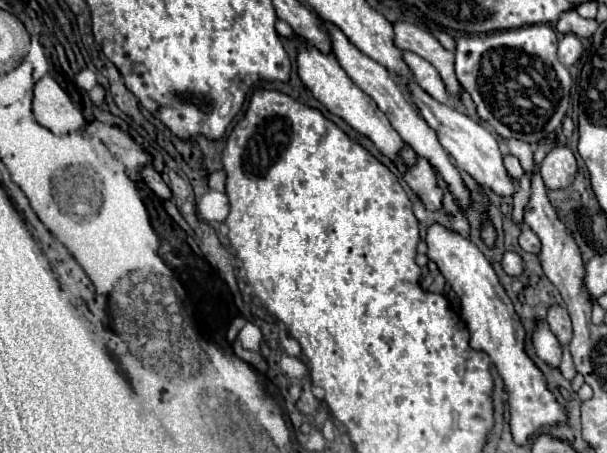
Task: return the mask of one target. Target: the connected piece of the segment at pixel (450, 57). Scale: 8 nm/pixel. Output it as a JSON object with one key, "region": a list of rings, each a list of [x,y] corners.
{"region":[[[396,22],[394,34],[396,34],[396,38],[394,38],[396,46],[400,50],[410,50],[410,52],[422,56],[440,72],[454,106],[464,108],[464,102],[460,96],[462,86],[454,74],[454,54],[450,50],[446,50],[432,34],[420,30],[418,26],[414,26],[410,22]]]}

